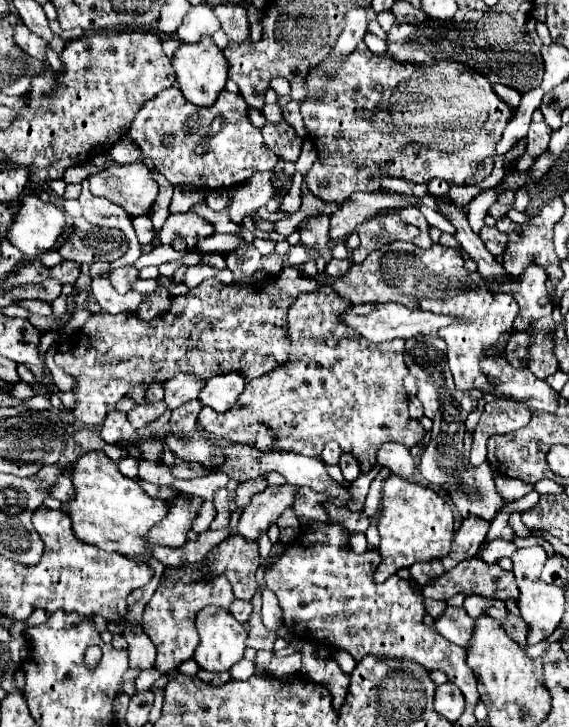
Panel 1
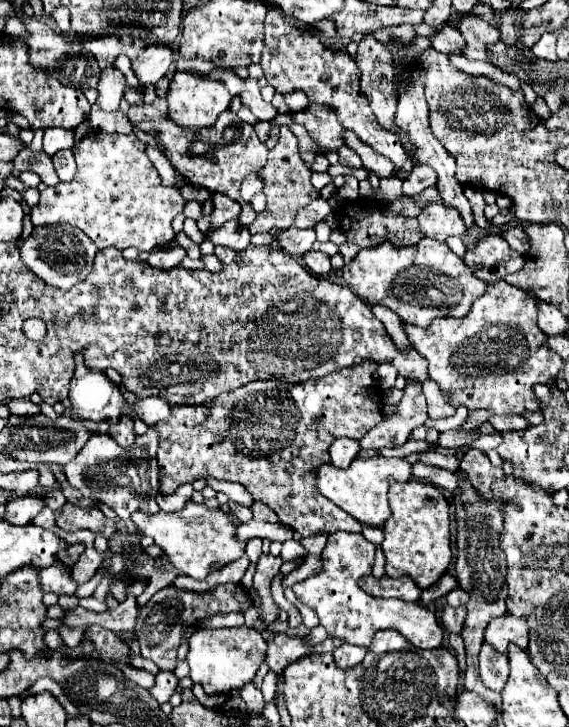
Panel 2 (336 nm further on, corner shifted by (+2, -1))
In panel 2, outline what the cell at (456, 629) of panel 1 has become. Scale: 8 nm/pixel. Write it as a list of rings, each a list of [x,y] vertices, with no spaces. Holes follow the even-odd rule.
[[[482,643],[480,649],[480,675],[488,689],[502,691],[508,679],[508,659],[506,655],[500,655],[498,651],[492,651],[488,643]]]

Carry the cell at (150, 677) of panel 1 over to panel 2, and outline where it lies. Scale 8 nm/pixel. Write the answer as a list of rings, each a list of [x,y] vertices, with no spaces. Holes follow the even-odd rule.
[[[226,583],[224,587],[216,587],[212,591],[194,593],[194,591],[180,591],[178,587],[164,587],[140,609],[136,621],[136,635],[140,641],[140,651],[144,659],[154,661],[160,671],[174,671],[176,667],[176,649],[184,635],[184,627],[188,621],[196,623],[202,617],[210,617],[216,613],[232,613],[232,611],[248,611],[252,607],[252,599],[242,585]]]

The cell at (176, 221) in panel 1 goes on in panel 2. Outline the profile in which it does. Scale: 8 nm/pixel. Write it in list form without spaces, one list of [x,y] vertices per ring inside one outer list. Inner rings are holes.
[[[226,221],[222,227],[212,229],[208,233],[208,239],[214,245],[222,245],[222,247],[228,247],[228,249],[234,249],[234,251],[244,251],[250,243],[248,235],[250,233],[248,233],[246,225],[240,225],[238,221]]]

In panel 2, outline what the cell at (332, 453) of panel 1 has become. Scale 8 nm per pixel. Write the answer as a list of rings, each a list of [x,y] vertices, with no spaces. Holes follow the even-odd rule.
[[[342,437],[336,443],[332,443],[332,447],[330,447],[330,463],[334,467],[344,469],[344,467],[348,467],[348,463],[352,463],[356,459],[358,451],[360,451],[360,445],[356,439]]]

